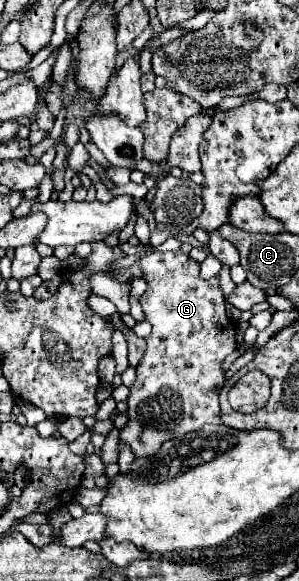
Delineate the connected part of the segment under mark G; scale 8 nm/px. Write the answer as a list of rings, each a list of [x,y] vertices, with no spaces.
[[[181,251],[151,253],[139,261],[147,291],[141,297],[141,305],[147,321],[152,324],[151,335],[145,339],[147,349],[137,367],[137,381],[129,387],[127,399],[127,423],[119,429],[119,441],[129,445],[135,457],[151,457],[167,439],[179,439],[179,435],[197,431],[205,423],[219,425],[219,397],[217,389],[223,381],[223,361],[237,349],[235,325],[225,313],[225,299],[219,289],[219,279],[203,279],[199,275],[201,263],[193,261]]]

